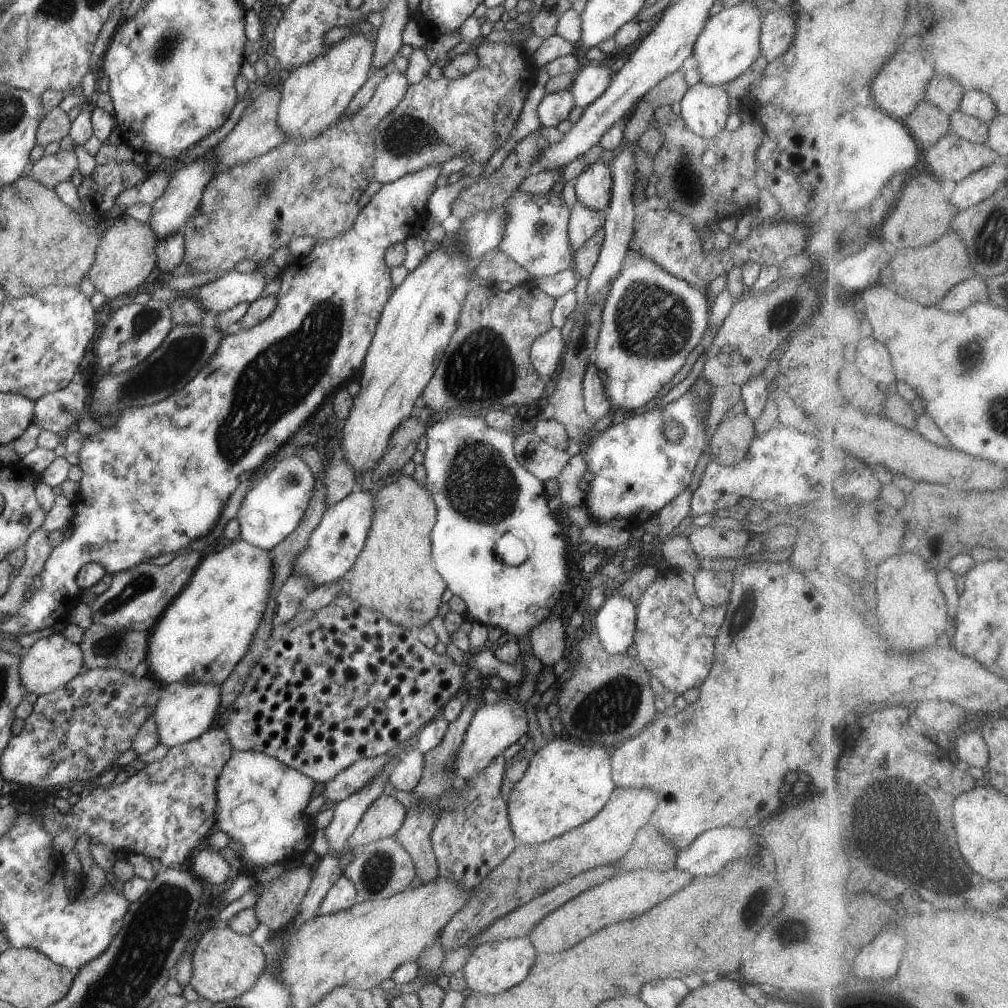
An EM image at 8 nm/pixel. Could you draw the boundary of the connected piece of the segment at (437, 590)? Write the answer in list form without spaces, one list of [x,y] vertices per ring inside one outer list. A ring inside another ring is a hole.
[[[405,474],[373,493],[374,514],[365,547],[347,576],[347,595],[367,609],[379,612],[395,625],[418,631],[438,614],[446,581],[435,569],[431,555],[431,532],[437,521],[437,506],[429,490]]]

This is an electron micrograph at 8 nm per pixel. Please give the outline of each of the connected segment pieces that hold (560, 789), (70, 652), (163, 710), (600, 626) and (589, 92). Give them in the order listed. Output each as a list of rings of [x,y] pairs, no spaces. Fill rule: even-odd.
[[[553,738],[529,760],[524,776],[516,782],[507,800],[509,823],[520,844],[540,844],[563,835],[594,818],[615,789],[611,769],[611,748],[588,746],[566,738]]]
[[[55,632],[53,635],[43,637],[21,652],[19,673],[26,695],[32,692],[40,696],[66,686],[84,670],[84,666],[80,645],[64,638],[60,632]]]
[[[173,682],[163,686],[154,709],[159,742],[173,747],[197,739],[218,722],[221,688],[214,683]]]
[[[612,595],[599,608],[595,616],[596,622],[594,631],[597,633],[599,641],[610,654],[626,655],[626,650],[635,643],[637,631],[637,608],[635,602],[624,595]]]
[[[608,62],[598,66],[582,66],[569,88],[573,94],[575,106],[585,108],[600,98],[614,75],[615,72]]]

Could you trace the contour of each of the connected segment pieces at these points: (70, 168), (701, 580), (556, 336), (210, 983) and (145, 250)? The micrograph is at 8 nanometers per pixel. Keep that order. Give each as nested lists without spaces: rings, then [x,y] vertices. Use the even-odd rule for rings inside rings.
[[[59,150],[56,154],[43,156],[31,162],[25,174],[44,186],[55,188],[62,180],[70,179],[79,168],[79,160],[72,151]]]
[[[700,569],[693,577],[695,578],[696,594],[707,607],[726,606],[733,587],[732,570],[718,570],[715,572],[710,569]]]
[[[552,327],[531,346],[530,358],[536,372],[548,380],[560,366],[565,340],[558,327]]]
[[[228,924],[214,926],[203,933],[191,954],[193,973],[190,986],[200,998],[219,1003],[248,992],[263,973],[267,958],[250,935],[238,934]]]
[[[128,215],[121,216],[101,234],[97,255],[87,277],[95,289],[111,300],[130,294],[134,288],[143,289],[150,272],[157,266],[157,234],[147,223]]]

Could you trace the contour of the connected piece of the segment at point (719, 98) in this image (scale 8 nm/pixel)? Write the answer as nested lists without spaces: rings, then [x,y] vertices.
[[[694,84],[685,92],[680,104],[680,116],[685,125],[706,138],[723,132],[731,113],[728,94],[723,85]]]

